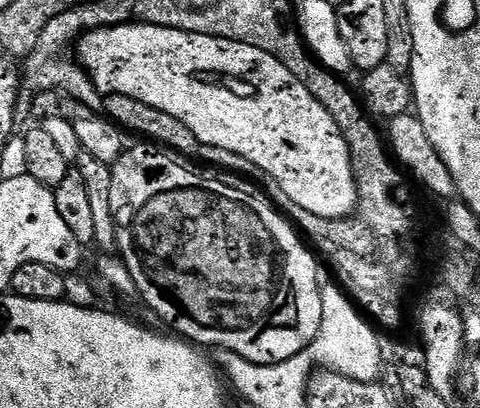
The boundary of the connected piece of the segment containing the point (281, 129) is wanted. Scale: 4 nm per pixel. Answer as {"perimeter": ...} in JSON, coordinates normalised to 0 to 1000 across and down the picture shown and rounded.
{"perimeter":[[[263,56],[240,64],[219,64],[215,71],[185,74],[163,93],[165,142],[163,157],[171,162],[175,176],[188,191],[188,206],[200,218],[208,218],[208,230],[235,230],[273,235],[277,243],[292,245],[294,252],[308,255],[310,262],[344,272],[350,282],[360,282],[363,292],[373,292],[392,314],[396,326],[406,333],[406,343],[417,355],[431,355],[435,363],[458,363],[463,370],[481,370],[490,380],[502,380],[508,390],[519,390],[535,409],[585,453],[588,468],[602,478],[602,488],[617,502],[644,517],[646,527],[667,529],[669,537],[690,542],[710,542],[717,532],[738,525],[740,505],[748,498],[748,471],[740,456],[740,407],[729,390],[729,370],[723,358],[725,338],[710,324],[706,306],[669,262],[669,252],[602,174],[596,147],[583,145],[571,127],[542,115],[523,100],[481,100],[477,93],[438,91],[425,76],[400,76],[394,71],[365,74],[352,66],[300,61],[292,56]]]}

